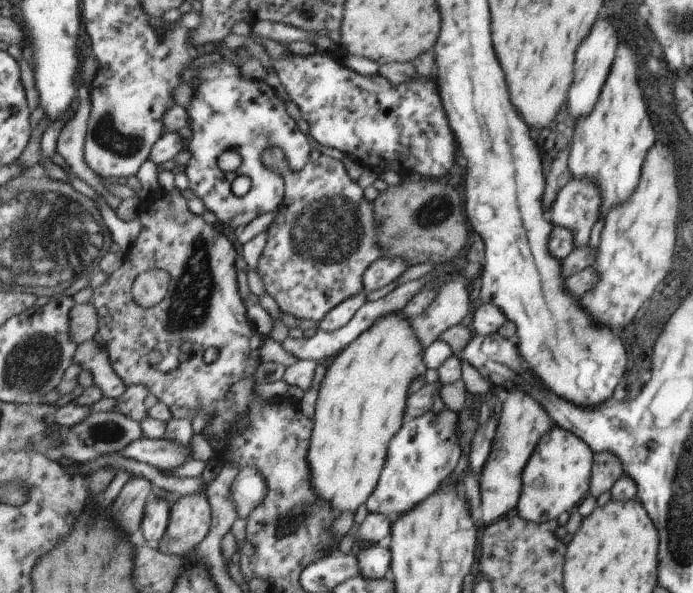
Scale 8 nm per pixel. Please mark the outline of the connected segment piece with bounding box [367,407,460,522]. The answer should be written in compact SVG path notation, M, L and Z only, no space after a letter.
M447 407L442 412L429 411L427 414L406 422L398 432L398 438L390 442L390 466L382 474L382 486L378 494L370 498L369 513L382 512L394 522L400 514L414 508L426 496L430 496L442 480L456 468L460 458L458 444L458 414Z

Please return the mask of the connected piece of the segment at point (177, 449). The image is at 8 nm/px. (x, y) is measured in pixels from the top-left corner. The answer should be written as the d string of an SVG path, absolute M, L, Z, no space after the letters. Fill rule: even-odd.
M166 438L134 440L130 446L124 446L124 450L116 453L159 468L164 473L176 470L190 460L190 446L182 446Z

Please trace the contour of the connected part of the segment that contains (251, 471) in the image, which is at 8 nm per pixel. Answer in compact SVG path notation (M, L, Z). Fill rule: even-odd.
M246 466L234 478L230 496L236 504L238 518L246 519L256 506L259 506L268 492L262 474L254 466Z

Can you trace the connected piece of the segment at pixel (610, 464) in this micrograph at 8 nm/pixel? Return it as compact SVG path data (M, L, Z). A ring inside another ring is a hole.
M595 452L590 476L590 496L598 499L601 494L611 491L624 474L620 460L612 452Z

